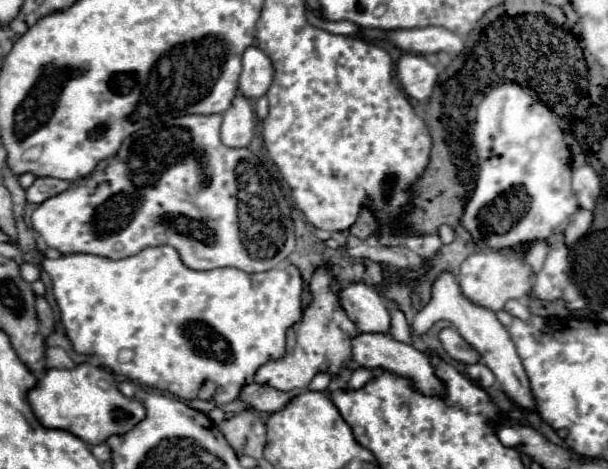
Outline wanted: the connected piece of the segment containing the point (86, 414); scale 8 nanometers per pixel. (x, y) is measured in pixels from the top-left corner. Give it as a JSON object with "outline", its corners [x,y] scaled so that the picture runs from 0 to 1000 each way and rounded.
{"outline":[[[132,776],[118,789],[76,789],[76,802],[63,814],[63,823],[49,832],[46,853],[56,887],[72,913],[109,917],[148,951],[168,947],[188,925],[211,925],[211,917],[227,908],[240,883],[234,857],[197,840],[184,793],[151,776]]]}

